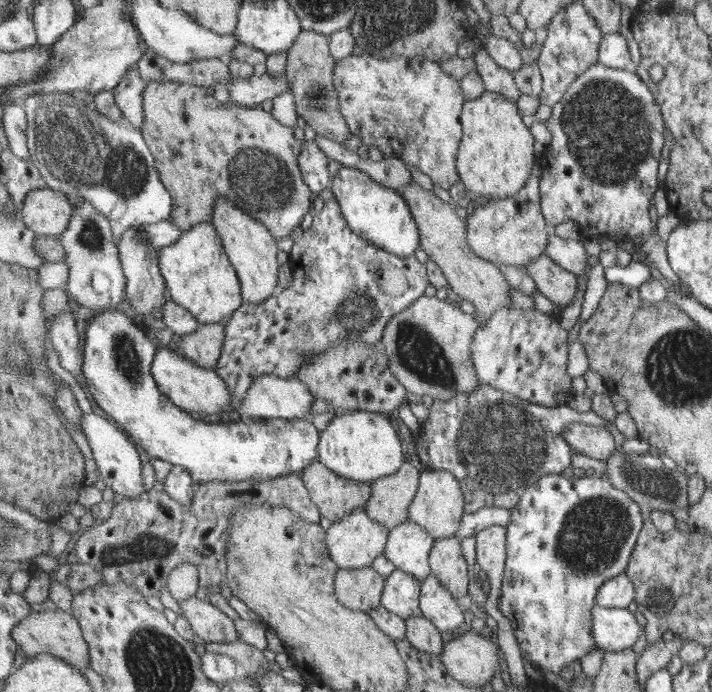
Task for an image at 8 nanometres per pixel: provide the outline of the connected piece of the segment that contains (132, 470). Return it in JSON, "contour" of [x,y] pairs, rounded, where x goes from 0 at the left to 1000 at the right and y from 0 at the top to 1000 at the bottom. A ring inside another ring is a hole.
{"contour":[[[131,595],[117,598],[117,627],[129,650],[138,678],[150,704],[170,714],[180,723],[192,723],[198,714],[204,714],[204,694],[201,694],[201,671],[190,637],[181,636],[178,624],[173,624],[159,616],[150,604],[138,601]]]}

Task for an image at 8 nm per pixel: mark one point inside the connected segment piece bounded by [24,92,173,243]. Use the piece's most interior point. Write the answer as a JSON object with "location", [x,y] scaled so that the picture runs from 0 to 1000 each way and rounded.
{"location":[110,217]}

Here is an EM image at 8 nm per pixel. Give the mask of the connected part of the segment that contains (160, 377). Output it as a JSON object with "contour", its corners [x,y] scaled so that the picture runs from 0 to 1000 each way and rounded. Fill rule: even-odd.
{"contour":[[[225,501],[215,529],[212,529],[212,536],[215,536],[226,566],[260,594],[271,592],[271,595],[291,601],[303,598],[306,601],[317,600],[319,604],[334,603],[338,584],[331,584],[331,590],[324,588],[324,581],[327,581],[326,564],[322,562],[323,556],[305,539],[303,533],[288,533],[268,519],[249,512],[240,503]]]}

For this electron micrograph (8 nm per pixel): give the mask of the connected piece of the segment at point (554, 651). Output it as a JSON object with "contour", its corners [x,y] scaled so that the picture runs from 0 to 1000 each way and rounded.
{"contour":[[[787,684],[765,686],[729,718],[713,760],[713,809],[701,854],[704,864],[694,880],[718,899],[733,951],[757,965],[763,975],[799,977],[802,957],[822,951],[836,938],[833,882],[840,857],[855,838],[882,824],[900,763],[899,728],[882,711],[861,701],[853,685],[817,691],[806,686],[794,691]]]}

